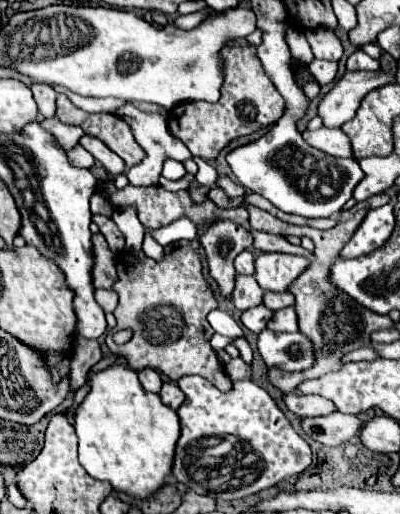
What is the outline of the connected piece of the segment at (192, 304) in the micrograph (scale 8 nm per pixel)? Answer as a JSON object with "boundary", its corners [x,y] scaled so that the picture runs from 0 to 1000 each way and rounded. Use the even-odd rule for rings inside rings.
{"boundary":[[[440,469],[415,477],[405,508],[370,504],[365,496],[360,508],[340,508],[330,492],[305,488],[290,500],[290,523],[295,547],[285,551],[285,566],[295,570],[295,597],[285,601],[285,617],[295,632],[265,652],[275,687],[305,695],[335,722],[380,714],[425,741],[445,741],[455,730],[500,730],[550,761],[575,761],[580,741],[560,730],[560,714],[525,675],[535,644],[515,613],[540,601],[540,582],[505,535],[495,469]],[[300,640],[335,644],[330,660],[310,671],[280,663],[280,652]]]}

